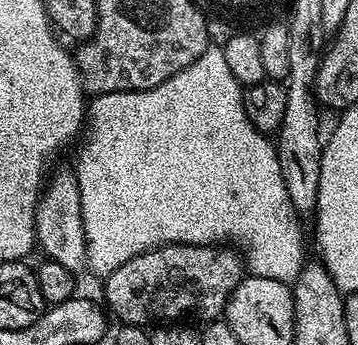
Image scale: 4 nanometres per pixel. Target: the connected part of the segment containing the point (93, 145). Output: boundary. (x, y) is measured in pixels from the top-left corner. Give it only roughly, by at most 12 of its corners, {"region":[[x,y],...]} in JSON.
{"region":[[221,47],[97,94],[76,169],[89,271],[229,242],[308,260],[277,147]]}

